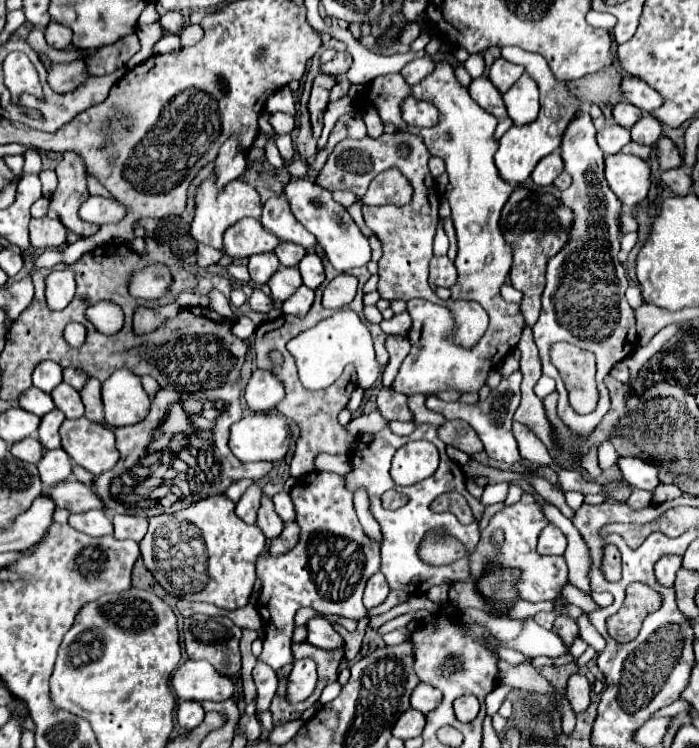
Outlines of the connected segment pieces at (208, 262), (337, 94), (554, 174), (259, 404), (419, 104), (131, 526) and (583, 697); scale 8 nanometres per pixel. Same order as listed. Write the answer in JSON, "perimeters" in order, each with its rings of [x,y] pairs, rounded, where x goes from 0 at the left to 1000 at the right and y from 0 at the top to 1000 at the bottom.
{"perimeters":[[[[285,328],[279,341],[282,341],[282,352],[285,352],[285,357],[296,360],[296,357],[302,357],[302,354],[313,352],[313,346],[316,346],[316,341],[319,341],[319,338],[313,338],[310,333],[302,333],[299,328]]],[[[488,103],[488,106],[482,106],[479,116],[474,119],[474,135],[482,135],[482,132],[488,132],[488,130],[496,130],[499,114],[502,114],[502,111],[496,108],[496,103]]],[[[800,202],[777,210],[777,215],[771,215],[771,221],[763,226],[760,239],[765,247],[788,247],[805,229],[805,213],[800,207]]],[[[365,493],[351,517],[351,533],[362,552],[388,549],[408,531],[408,517],[391,496]]],[[[584,130],[574,140],[575,156],[587,168],[618,170],[628,164],[628,150],[615,138]]],[[[162,689],[162,702],[165,702],[167,721],[190,721],[199,726],[210,713],[210,694],[205,691]]],[[[831,900],[817,902],[814,913],[811,913],[811,934],[823,953],[831,953],[843,945],[843,929],[845,929],[845,916],[843,916],[840,905]]]]}

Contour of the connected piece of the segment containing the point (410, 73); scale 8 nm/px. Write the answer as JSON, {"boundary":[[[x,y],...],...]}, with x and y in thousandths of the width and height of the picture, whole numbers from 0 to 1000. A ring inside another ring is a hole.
{"boundary":[[[599,76],[599,79],[585,82],[585,84],[577,90],[574,100],[577,100],[577,106],[579,106],[585,114],[597,114],[597,111],[605,108],[611,100],[617,100],[619,92],[622,92],[619,79],[614,79],[614,76]]]}

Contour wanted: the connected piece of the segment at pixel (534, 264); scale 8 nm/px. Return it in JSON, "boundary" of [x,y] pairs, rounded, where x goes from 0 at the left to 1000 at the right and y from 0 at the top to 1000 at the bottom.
{"boundary":[[[748,247],[731,258],[728,269],[717,282],[717,309],[725,325],[734,330],[731,378],[734,384],[751,384],[745,400],[745,416],[757,437],[765,434],[774,416],[774,389],[780,381],[780,354],[805,325],[811,325],[811,306],[817,306],[817,279],[805,279],[788,258],[760,255]]]}

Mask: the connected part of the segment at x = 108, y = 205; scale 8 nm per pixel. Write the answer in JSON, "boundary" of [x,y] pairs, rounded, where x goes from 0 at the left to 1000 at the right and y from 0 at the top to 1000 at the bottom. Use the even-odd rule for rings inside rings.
{"boundary":[[[127,263],[116,282],[116,293],[150,301],[150,298],[170,298],[182,287],[182,277],[159,263]]]}

